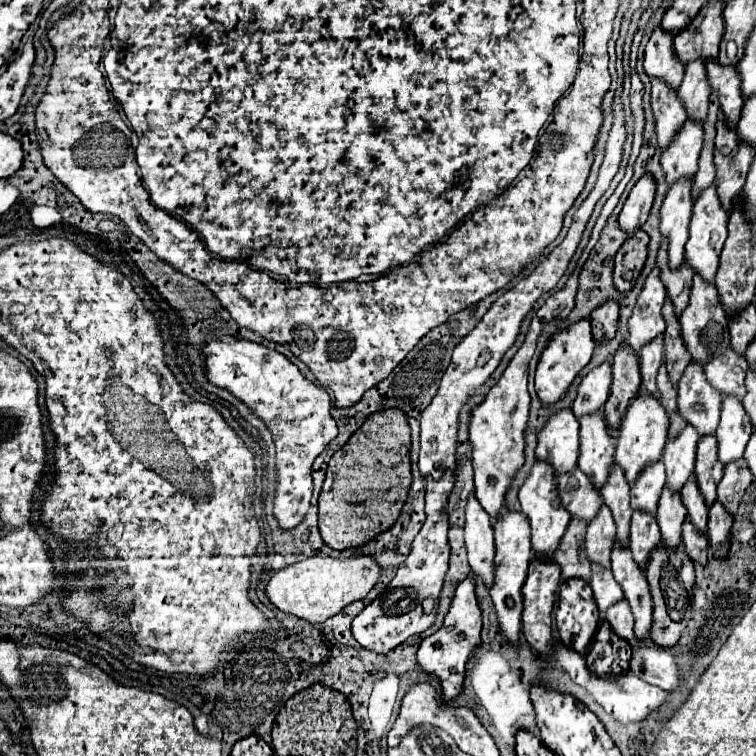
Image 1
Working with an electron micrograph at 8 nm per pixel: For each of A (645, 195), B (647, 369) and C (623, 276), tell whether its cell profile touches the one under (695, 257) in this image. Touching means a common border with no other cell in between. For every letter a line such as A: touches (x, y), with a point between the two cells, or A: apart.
A: apart
B: apart
C: apart

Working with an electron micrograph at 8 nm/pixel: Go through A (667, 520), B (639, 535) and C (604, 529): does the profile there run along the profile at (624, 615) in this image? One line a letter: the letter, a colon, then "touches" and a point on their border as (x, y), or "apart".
A: apart
B: apart
C: apart

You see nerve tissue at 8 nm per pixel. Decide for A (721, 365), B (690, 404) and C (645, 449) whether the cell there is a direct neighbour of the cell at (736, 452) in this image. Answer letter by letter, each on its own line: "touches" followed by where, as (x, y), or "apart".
A: touches (734, 396)
B: touches (719, 416)
C: apart

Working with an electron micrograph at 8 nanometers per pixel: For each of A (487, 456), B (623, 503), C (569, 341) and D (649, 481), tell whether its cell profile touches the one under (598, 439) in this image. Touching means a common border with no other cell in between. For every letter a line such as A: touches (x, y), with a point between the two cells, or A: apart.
A: apart
B: touches (607, 478)
C: apart
D: apart

